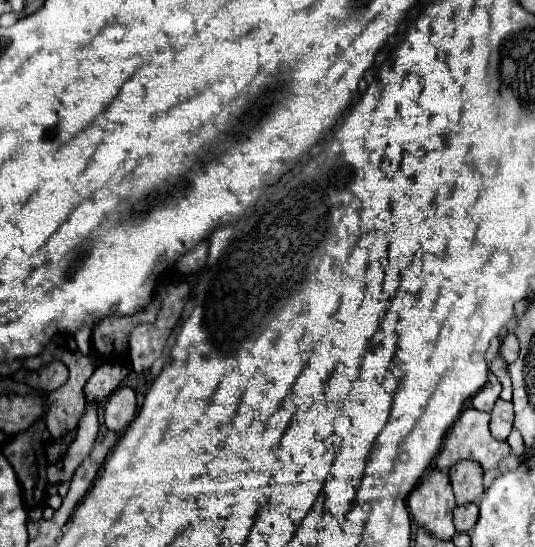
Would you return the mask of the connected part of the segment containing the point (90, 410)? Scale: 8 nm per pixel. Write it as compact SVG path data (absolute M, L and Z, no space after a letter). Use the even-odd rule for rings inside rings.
M92 400L90 404L86 404L86 412L80 418L78 428L76 428L76 438L74 438L74 442L70 444L70 448L68 448L68 452L64 456L64 470L62 472L54 470L52 474L48 474L50 482L56 484L56 482L62 482L62 480L66 480L68 476L74 474L74 470L78 468L82 458L90 454L90 448L94 446L96 436L98 436L98 428L100 428L98 402Z

